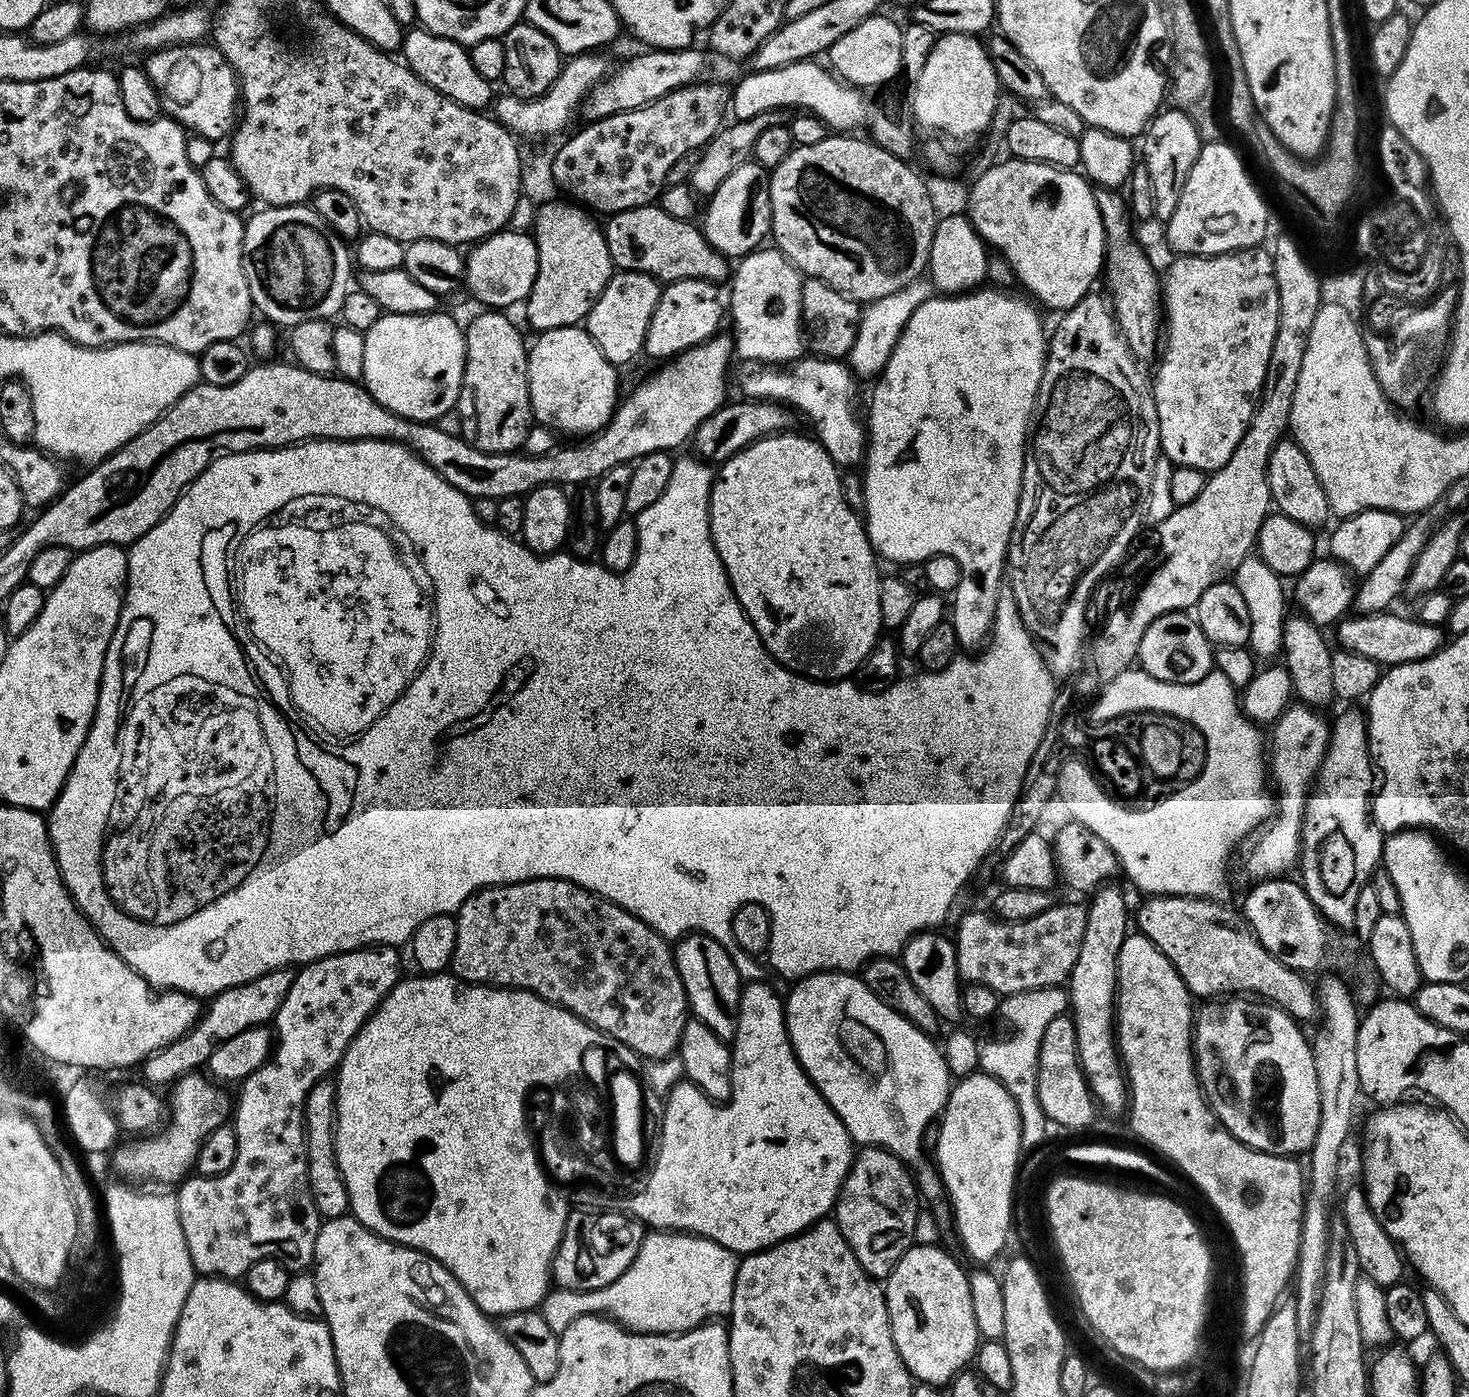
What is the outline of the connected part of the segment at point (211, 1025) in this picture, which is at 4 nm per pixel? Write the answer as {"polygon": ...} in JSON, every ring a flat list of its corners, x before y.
{"polygon":[[279,968,270,970,250,982,242,982,242,986,230,986,230,990,216,993,207,1001,200,1017,196,1019,195,1026,189,1032,182,1034,182,1038,170,1042,170,1046,155,1052,144,1061,143,1079,152,1086,173,1085,181,1077,203,1069,207,1065,210,1054,214,1054,214,1050,218,1050,222,1042,242,1034,242,1030,250,1030,259,1024,267,1025,275,1021,282,1002,286,1002,286,993,290,991,295,977,296,972,292,968]]}

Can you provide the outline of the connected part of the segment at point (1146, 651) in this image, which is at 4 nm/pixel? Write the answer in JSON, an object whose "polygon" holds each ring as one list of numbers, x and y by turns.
{"polygon":[[1167,612,1139,633,1140,650,1138,664,1154,678,1171,684,1193,684,1206,678,1214,668,1214,648,1206,634,1198,626,1195,615,1183,612]]}

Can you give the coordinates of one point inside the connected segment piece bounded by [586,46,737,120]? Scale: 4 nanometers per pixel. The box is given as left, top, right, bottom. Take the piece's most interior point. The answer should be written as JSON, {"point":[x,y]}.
{"point":[652,74]}

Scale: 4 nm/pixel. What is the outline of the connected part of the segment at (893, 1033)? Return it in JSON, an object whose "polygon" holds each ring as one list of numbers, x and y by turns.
{"polygon":[[813,972,811,976,801,976,789,988,792,989,788,996,786,992,784,1017,792,1049,804,1073,836,1113,836,1119,843,1122,857,1145,884,1148,905,1162,918,1159,924,1135,948,1105,948,1093,954,1083,941,1045,937,1041,935,1044,929,1033,918,1030,905,1016,890,1010,852,972]]}

